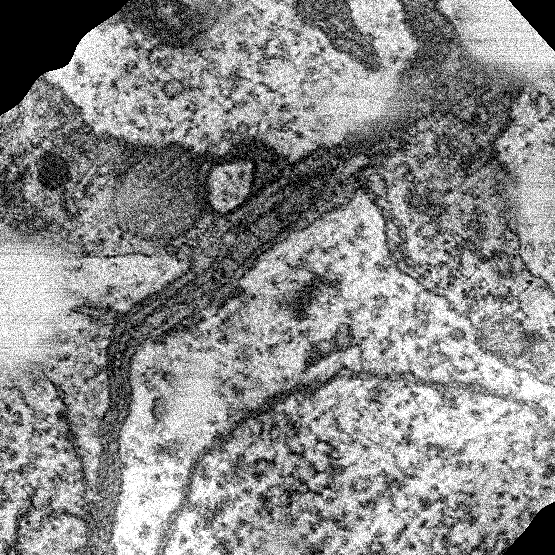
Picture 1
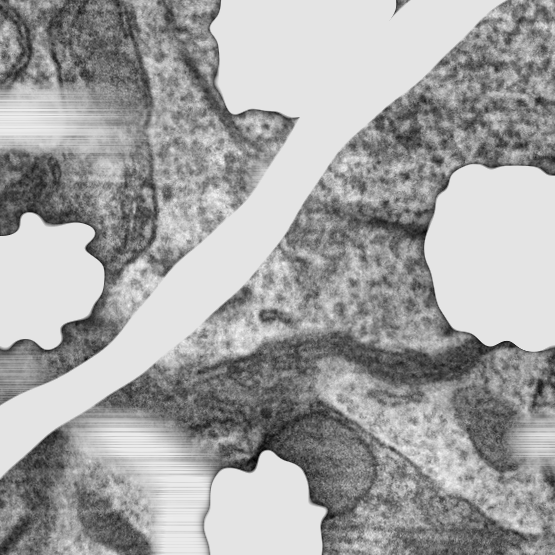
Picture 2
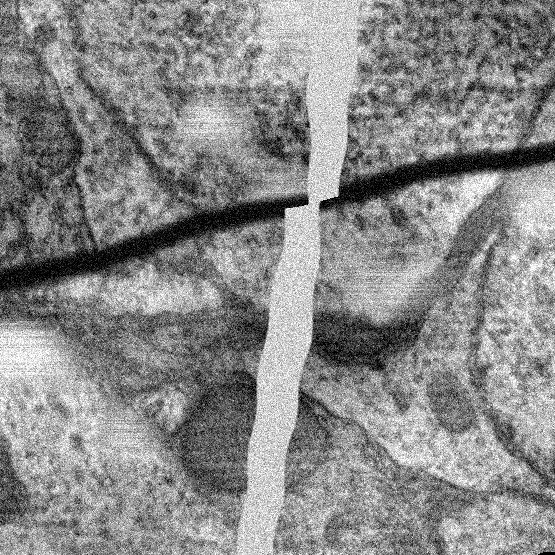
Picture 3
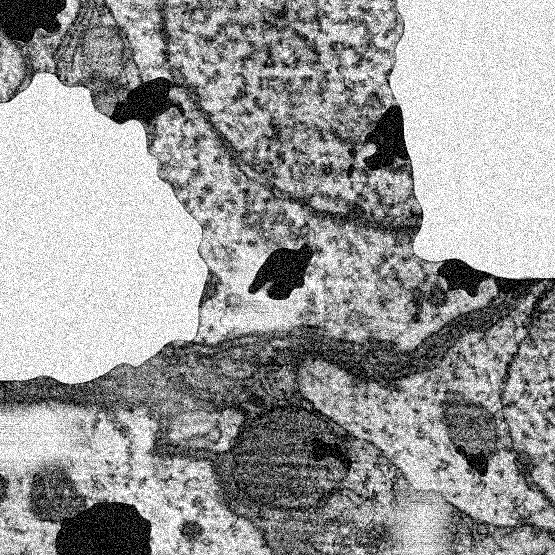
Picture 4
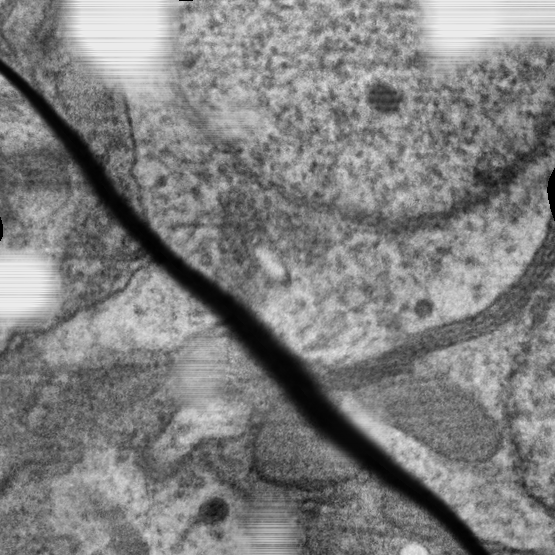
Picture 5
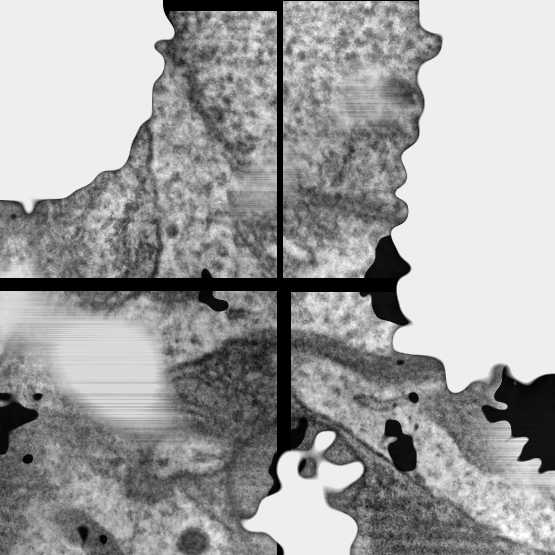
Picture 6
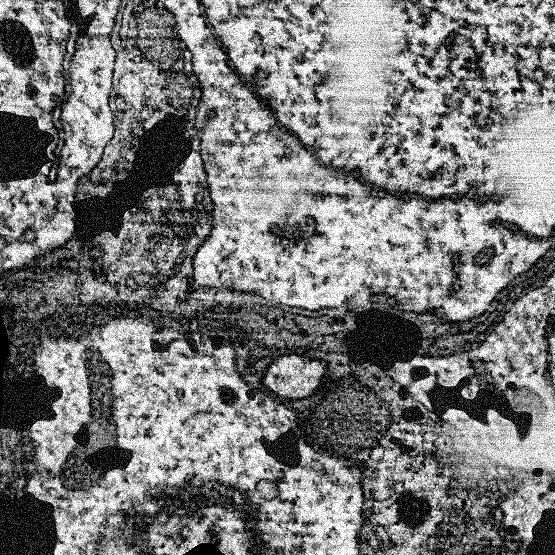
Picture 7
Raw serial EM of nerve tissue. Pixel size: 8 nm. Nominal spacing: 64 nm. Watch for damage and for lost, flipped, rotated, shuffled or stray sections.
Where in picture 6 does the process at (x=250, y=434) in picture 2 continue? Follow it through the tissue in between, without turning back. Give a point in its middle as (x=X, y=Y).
(x=188, y=450)

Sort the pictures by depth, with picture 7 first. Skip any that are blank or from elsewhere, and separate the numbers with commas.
7, 1, 3, 4, 2, 6, 5

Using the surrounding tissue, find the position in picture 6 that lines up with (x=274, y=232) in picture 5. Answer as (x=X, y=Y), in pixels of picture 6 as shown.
(x=293, y=220)

